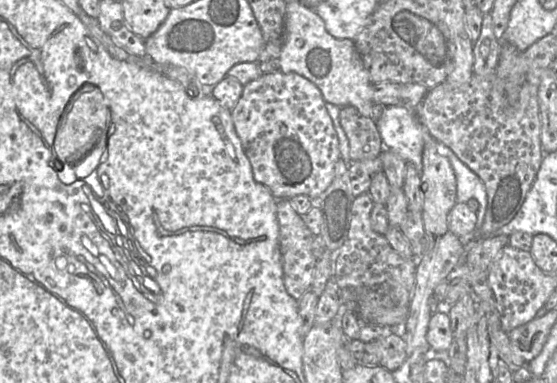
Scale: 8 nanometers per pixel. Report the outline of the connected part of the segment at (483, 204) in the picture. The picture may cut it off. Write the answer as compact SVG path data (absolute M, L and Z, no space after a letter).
M438 142L437 149L442 156L449 160L454 170L457 182L457 202L466 203L470 199L476 199L479 202L476 222L476 231L479 234L484 223L488 203L485 185L480 177L465 165L449 147Z

